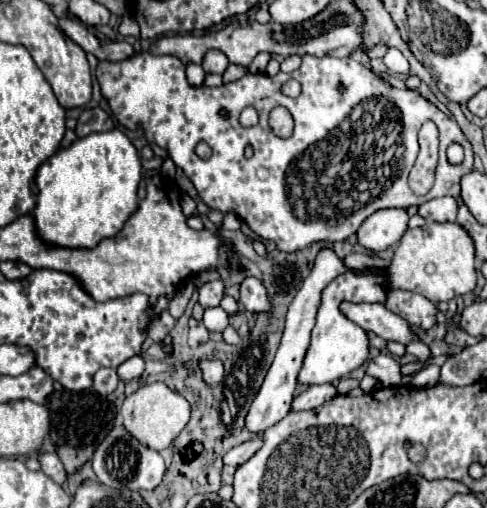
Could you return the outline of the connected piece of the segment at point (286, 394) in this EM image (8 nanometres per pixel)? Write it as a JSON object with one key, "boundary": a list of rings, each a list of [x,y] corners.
{"boundary":[[[320,249],[316,259],[314,259],[314,267],[310,271],[310,275],[306,277],[306,281],[302,283],[300,291],[296,293],[294,301],[290,303],[288,307],[288,315],[286,315],[286,329],[284,329],[284,335],[282,335],[282,343],[276,351],[276,357],[266,373],[266,379],[246,415],[246,427],[252,431],[252,433],[262,433],[264,429],[276,425],[280,419],[284,419],[290,409],[292,409],[292,399],[294,399],[294,389],[296,389],[296,377],[298,377],[298,371],[302,367],[302,361],[304,361],[304,355],[306,355],[306,349],[308,349],[308,343],[310,343],[310,331],[314,327],[314,321],[316,321],[316,311],[320,307],[320,297],[322,297],[322,291],[328,287],[330,281],[334,281],[338,275],[346,273],[346,271],[353,271],[356,274],[363,273],[365,271],[377,272],[380,271],[373,267],[366,267],[361,269],[348,269],[344,265],[344,261],[332,251],[332,249]]]}

